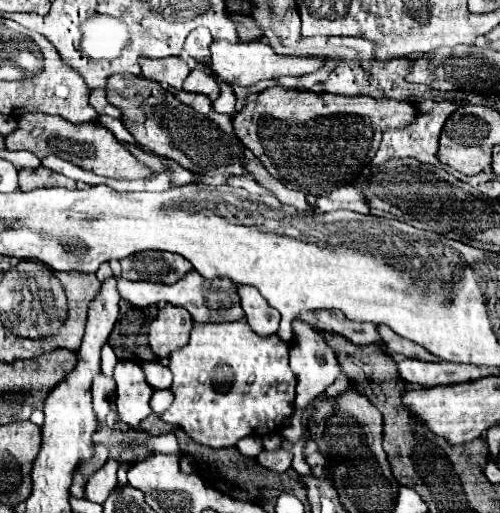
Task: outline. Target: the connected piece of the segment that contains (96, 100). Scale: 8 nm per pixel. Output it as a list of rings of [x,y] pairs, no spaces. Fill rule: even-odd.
[[[93,89],[93,91],[91,91],[91,97],[89,97],[89,103],[95,107],[95,111],[97,111],[99,115],[121,117],[119,109],[113,107],[111,103],[107,103],[107,99],[105,99],[105,91],[103,91],[103,89]]]

